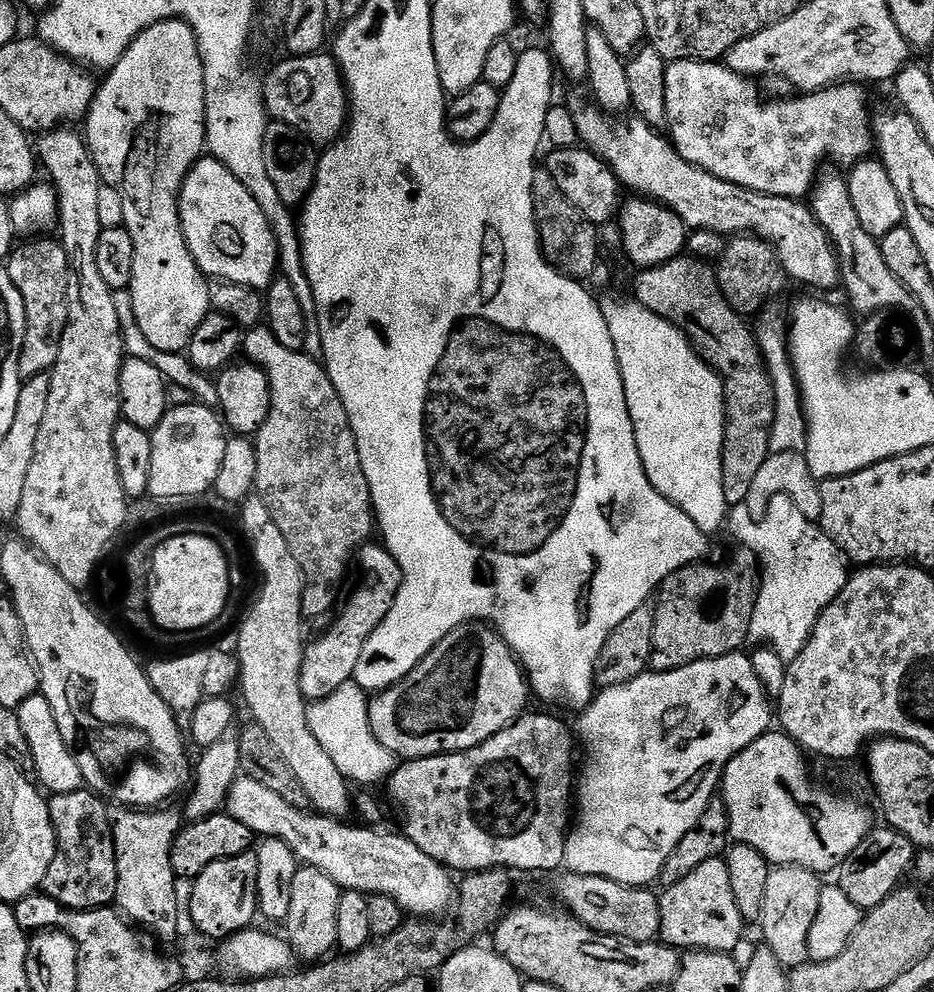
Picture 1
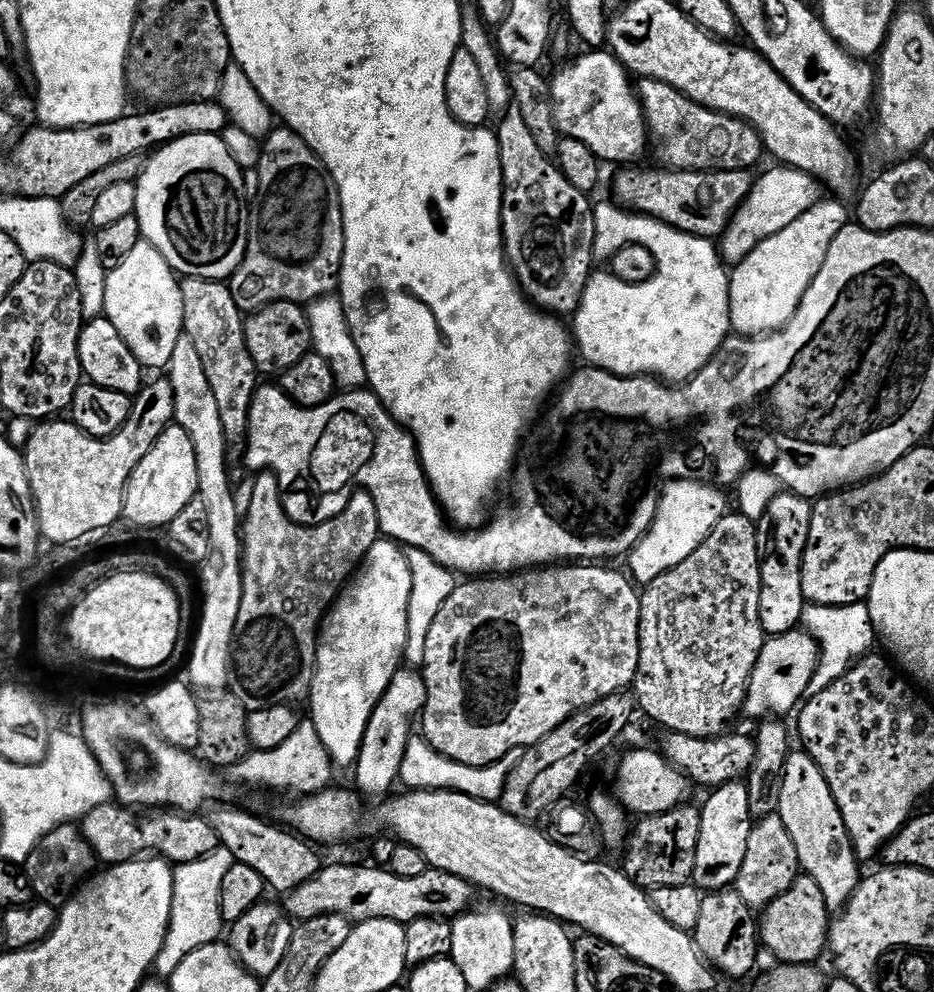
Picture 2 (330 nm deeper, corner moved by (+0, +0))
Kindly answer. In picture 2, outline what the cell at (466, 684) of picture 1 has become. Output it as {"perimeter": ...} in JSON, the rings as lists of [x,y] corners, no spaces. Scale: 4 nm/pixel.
{"perimeter":[[[537,566],[515,574],[472,578],[467,581],[469,584],[457,583],[454,594],[446,598],[442,610],[438,610],[438,618],[434,618],[434,626],[430,626],[426,638],[422,641],[422,675],[426,682],[422,736],[430,747],[455,763],[470,767],[489,767],[510,753],[514,747],[528,748],[546,738],[546,734],[558,730],[562,722],[566,722],[583,708],[594,706],[602,698],[613,696],[616,692],[631,689],[640,661],[640,592],[637,585],[621,572],[615,572],[612,566]]]}

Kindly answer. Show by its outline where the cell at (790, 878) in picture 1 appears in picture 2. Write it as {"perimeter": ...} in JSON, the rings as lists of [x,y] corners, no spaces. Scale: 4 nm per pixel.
{"perimeter":[[[779,814],[759,817],[750,830],[750,842],[746,842],[746,858],[742,862],[742,870],[738,870],[735,892],[750,909],[763,910],[770,902],[774,902],[774,898],[782,898],[782,894],[786,894],[786,890],[790,890],[790,886],[794,886],[794,882],[801,875],[798,850],[794,846],[794,838],[790,838],[790,830],[786,830],[786,822],[782,822]]]}

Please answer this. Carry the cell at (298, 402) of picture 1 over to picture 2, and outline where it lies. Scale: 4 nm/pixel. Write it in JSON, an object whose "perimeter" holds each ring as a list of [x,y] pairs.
{"perimeter":[[[263,471],[259,473],[259,475],[255,477],[255,479],[256,481],[254,481],[252,484],[252,497],[249,498],[248,508],[246,504],[246,511],[243,513],[242,516],[242,551],[244,554],[244,581],[242,582],[242,606],[238,610],[238,622],[236,623],[236,629],[234,630],[234,634],[232,635],[232,669],[230,672],[231,691],[234,693],[236,699],[239,700],[240,703],[243,704],[249,712],[257,712],[258,710],[262,710],[263,708],[269,708],[270,706],[282,706],[283,704],[289,706],[296,706],[299,705],[299,700],[307,701],[309,699],[312,690],[312,683],[314,682],[314,674],[316,673],[316,642],[320,634],[320,626],[324,623],[324,618],[328,614],[328,609],[336,603],[337,596],[339,596],[340,593],[344,591],[345,584],[347,584],[348,581],[356,575],[360,565],[364,563],[364,559],[366,558],[366,554],[370,550],[370,546],[374,546],[374,542],[376,540],[381,539],[382,536],[382,533],[380,531],[380,523],[378,522],[378,510],[374,506],[374,498],[370,498],[370,494],[368,492],[361,492],[359,490],[353,491],[352,497],[350,497],[350,499],[348,500],[346,510],[342,510],[342,514],[338,514],[332,520],[327,520],[326,522],[322,522],[321,524],[296,524],[286,514],[284,504],[280,501],[280,487],[278,486],[276,477],[273,476],[270,472]]]}

